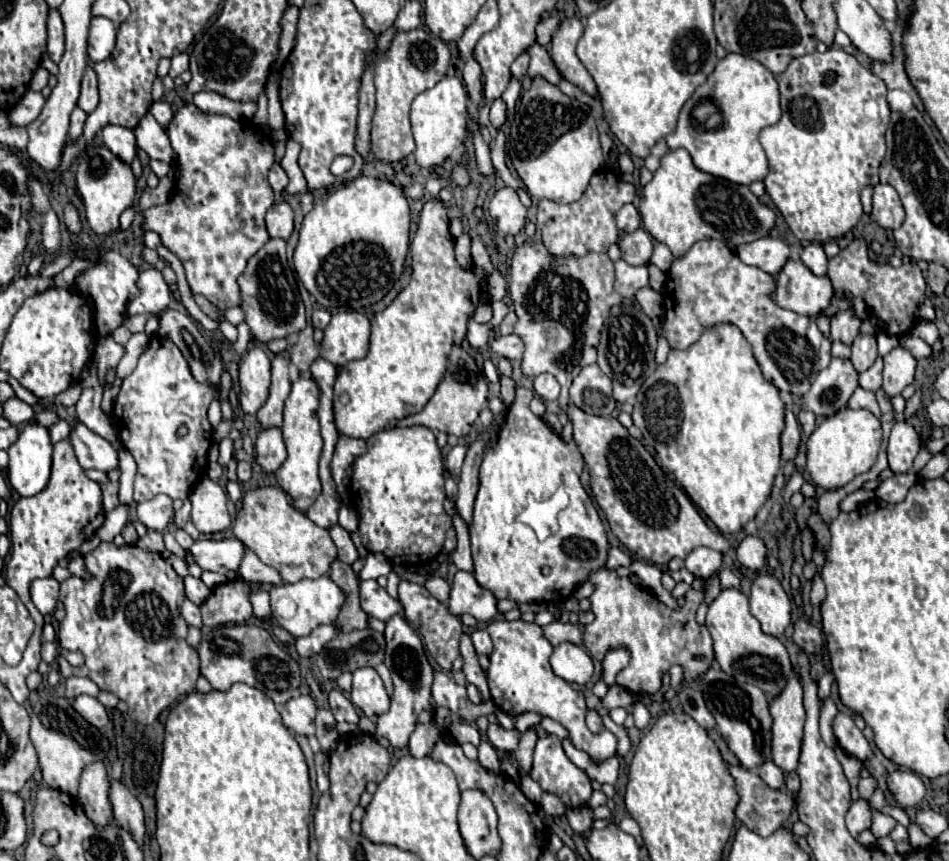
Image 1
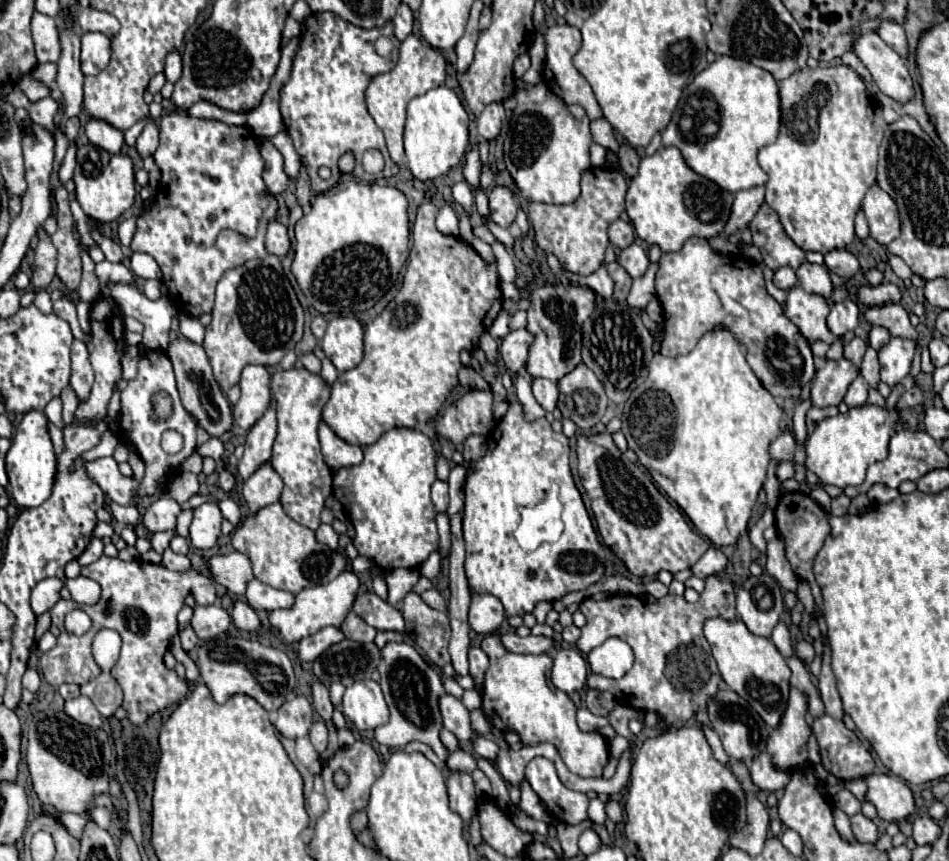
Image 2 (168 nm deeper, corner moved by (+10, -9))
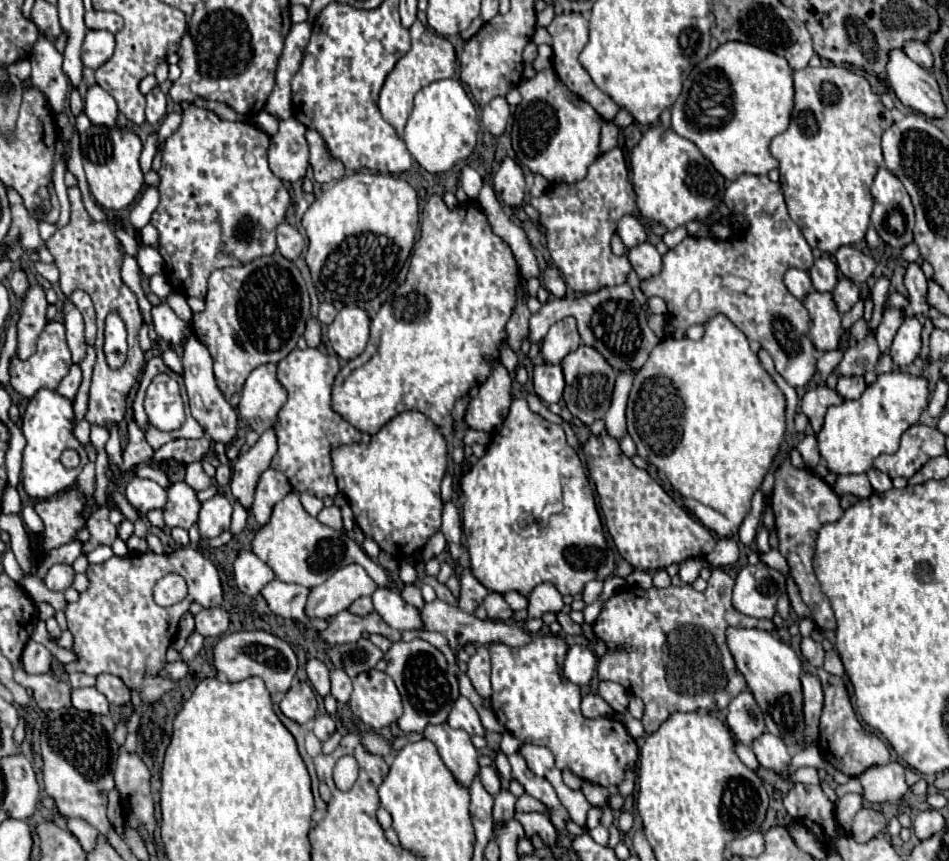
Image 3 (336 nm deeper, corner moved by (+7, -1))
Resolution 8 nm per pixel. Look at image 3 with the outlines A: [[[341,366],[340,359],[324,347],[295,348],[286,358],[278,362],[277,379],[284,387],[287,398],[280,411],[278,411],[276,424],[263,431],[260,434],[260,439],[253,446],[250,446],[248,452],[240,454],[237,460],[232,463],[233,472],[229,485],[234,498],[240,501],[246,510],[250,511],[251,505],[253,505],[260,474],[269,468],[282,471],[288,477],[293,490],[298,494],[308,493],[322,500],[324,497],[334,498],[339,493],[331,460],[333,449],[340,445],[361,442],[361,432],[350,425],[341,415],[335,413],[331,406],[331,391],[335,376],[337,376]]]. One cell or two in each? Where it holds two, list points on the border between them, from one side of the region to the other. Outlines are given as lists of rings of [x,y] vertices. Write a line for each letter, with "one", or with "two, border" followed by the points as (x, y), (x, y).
A: two, border (275, 426), (276, 452), (271, 459), (270, 467)

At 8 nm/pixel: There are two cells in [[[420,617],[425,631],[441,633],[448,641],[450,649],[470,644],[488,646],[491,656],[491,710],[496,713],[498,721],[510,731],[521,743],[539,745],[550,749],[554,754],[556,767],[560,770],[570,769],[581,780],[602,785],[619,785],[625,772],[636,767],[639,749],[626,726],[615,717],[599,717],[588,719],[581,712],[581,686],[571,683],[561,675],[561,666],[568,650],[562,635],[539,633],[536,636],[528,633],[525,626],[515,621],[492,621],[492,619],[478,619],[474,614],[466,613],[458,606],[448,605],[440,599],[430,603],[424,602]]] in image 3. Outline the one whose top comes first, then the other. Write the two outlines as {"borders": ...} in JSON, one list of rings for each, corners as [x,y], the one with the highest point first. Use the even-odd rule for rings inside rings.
{"borders":[[[[434,599],[430,603],[424,602],[420,611],[420,617],[425,631],[441,633],[448,641],[450,649],[456,650],[458,647],[470,644],[488,646],[492,643],[503,643],[510,647],[522,647],[532,642],[533,635],[526,631],[525,626],[515,621],[492,621],[492,619],[478,619],[474,614],[466,613],[458,606],[448,605],[440,599]]],[[[539,633],[532,642],[522,647],[510,647],[503,643],[488,645],[491,656],[491,710],[496,713],[498,721],[510,731],[521,743],[539,745],[550,749],[554,754],[556,767],[560,770],[570,769],[581,780],[602,785],[619,785],[625,772],[636,767],[639,749],[626,726],[615,717],[588,719],[581,712],[581,686],[571,683],[561,675],[561,666],[568,650],[562,635]]]]}

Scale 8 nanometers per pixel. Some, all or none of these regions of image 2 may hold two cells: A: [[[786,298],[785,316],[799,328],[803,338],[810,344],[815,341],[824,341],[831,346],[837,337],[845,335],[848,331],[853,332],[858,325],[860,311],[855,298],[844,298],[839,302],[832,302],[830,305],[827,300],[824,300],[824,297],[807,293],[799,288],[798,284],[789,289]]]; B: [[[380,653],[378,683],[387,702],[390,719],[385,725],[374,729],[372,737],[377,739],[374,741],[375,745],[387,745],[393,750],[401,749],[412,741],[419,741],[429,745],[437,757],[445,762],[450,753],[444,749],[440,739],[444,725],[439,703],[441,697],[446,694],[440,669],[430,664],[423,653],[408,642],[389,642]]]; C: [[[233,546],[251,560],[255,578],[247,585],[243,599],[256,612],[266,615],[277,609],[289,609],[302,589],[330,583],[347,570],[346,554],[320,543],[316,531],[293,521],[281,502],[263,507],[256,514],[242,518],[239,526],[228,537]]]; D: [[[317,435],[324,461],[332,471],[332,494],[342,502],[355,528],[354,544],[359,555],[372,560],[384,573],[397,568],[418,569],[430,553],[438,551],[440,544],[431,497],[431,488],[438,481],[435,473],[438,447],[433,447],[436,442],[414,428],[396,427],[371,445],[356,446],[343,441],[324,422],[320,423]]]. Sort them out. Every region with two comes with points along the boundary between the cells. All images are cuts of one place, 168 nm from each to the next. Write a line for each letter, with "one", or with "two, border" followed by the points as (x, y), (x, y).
A: two, border (831, 305), (825, 321), (827, 327), (836, 337)
B: one
C: two, border (255, 578), (274, 588), (281, 588), (295, 595)
D: two, border (362, 446), (362, 459), (359, 462), (349, 466), (341, 466), (332, 472)

